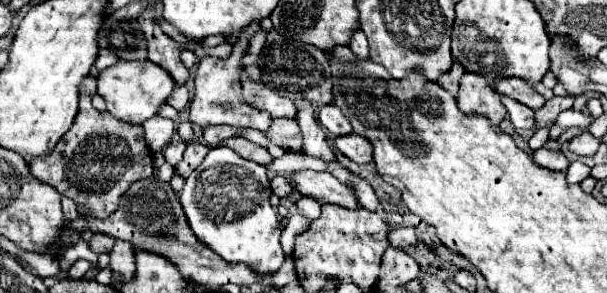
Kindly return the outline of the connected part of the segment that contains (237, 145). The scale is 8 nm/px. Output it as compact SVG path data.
M231 137L231 139L225 139L225 141L221 141L221 145L233 149L233 151L235 151L237 155L241 155L243 159L255 161L255 163L259 163L259 165L269 163L269 161L273 159L273 157L267 153L265 147L255 145L255 143L247 141L247 139L243 139L243 137Z

